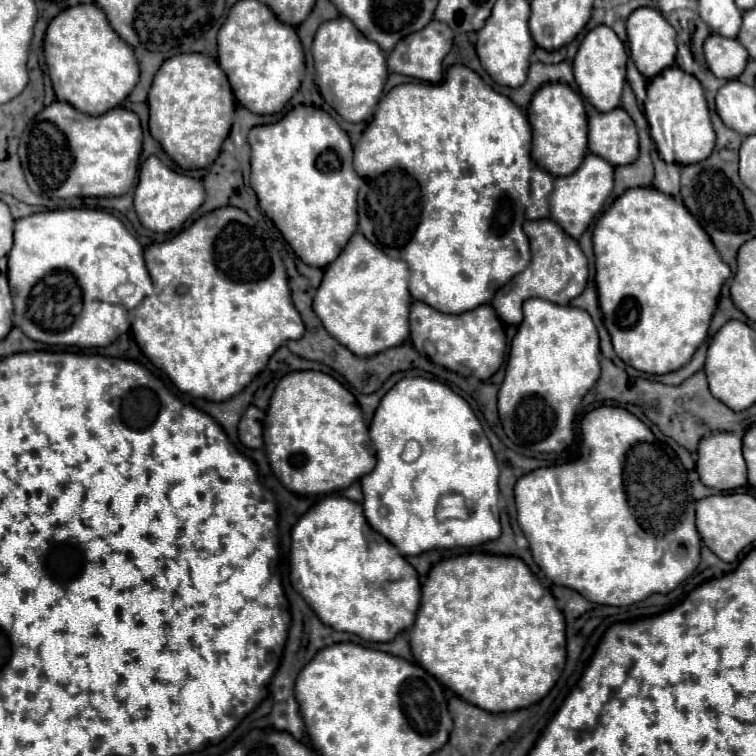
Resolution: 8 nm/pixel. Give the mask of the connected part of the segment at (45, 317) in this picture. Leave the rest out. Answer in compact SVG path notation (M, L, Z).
M77 208L39 212L39 214L31 214L27 218L15 220L15 244L9 252L9 286L11 286L11 296L13 296L13 302L15 302L13 322L15 322L17 328L21 328L31 340L37 340L37 342L43 342L43 344L79 346L79 348L97 348L97 346L109 346L111 342L115 342L121 334L125 334L129 330L127 312L135 306L139 306L145 296L155 292L155 288L151 284L151 278L149 278L149 272L145 268L143 246L123 226L123 222L119 218L115 218L113 214L103 212L103 210L77 210Z

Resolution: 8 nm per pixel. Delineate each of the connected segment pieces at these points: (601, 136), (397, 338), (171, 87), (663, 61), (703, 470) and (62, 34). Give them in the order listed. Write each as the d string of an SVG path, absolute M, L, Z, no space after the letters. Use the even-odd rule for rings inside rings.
M623 108L589 118L589 152L613 166L631 164L639 156L639 138L631 116Z
M355 232L351 242L347 244L347 250L339 254L339 258L325 268L325 276L321 286L317 288L313 308L323 322L325 330L337 338L345 348L349 348L355 356L369 358L383 350L401 346L409 338L409 306L411 306L411 294L409 294L409 268L403 260L389 258L383 254L377 246L371 246L367 238L361 232Z
M177 54L163 62L149 90L149 132L173 162L185 170L207 168L221 152L233 114L235 96L219 64L205 54Z
M637 8L627 20L627 38L629 38L631 58L633 58L635 66L637 66L637 70L645 78L655 78L659 72L673 66L675 54L677 54L677 44L675 44L677 32L661 16L659 10L655 10L655 8Z
M715 432L701 440L697 474L701 482L717 490L735 490L747 484L747 466L741 450L741 436Z
M97 4L71 6L71 10L63 10L63 14L51 20L45 34L45 62L49 68L49 76L57 100L69 102L71 106L75 106L77 110L89 116L101 116L111 108L119 106L139 82L139 64L131 46L127 46L127 42L123 42L119 34L111 30L107 16L103 14L103 10L99 10Z

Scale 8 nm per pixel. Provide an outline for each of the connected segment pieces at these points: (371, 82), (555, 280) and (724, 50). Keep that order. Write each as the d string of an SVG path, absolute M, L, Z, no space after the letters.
M339 16L319 26L311 52L315 58L315 84L323 100L347 122L371 120L389 76L383 50L365 38L349 18Z
M551 218L527 220L523 224L523 230L531 242L531 262L523 272L519 272L515 278L511 278L511 282L507 282L503 288L499 288L491 302L493 308L497 310L499 318L505 324L513 324L513 326L519 326L519 322L523 320L521 306L527 298L543 298L543 300L565 306L585 290L587 276L589 276L587 258L581 252L579 244L571 236L563 234L563 230L559 230L559 226L555 222L551 222Z
M711 34L705 42L705 60L717 78L739 78L749 60L747 50L733 38Z

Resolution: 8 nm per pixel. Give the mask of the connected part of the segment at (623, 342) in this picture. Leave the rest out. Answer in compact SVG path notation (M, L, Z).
M635 188L619 196L593 230L599 306L617 356L645 374L667 374L683 368L705 342L723 282L731 270L721 260L707 232L691 218L683 202L655 188Z

